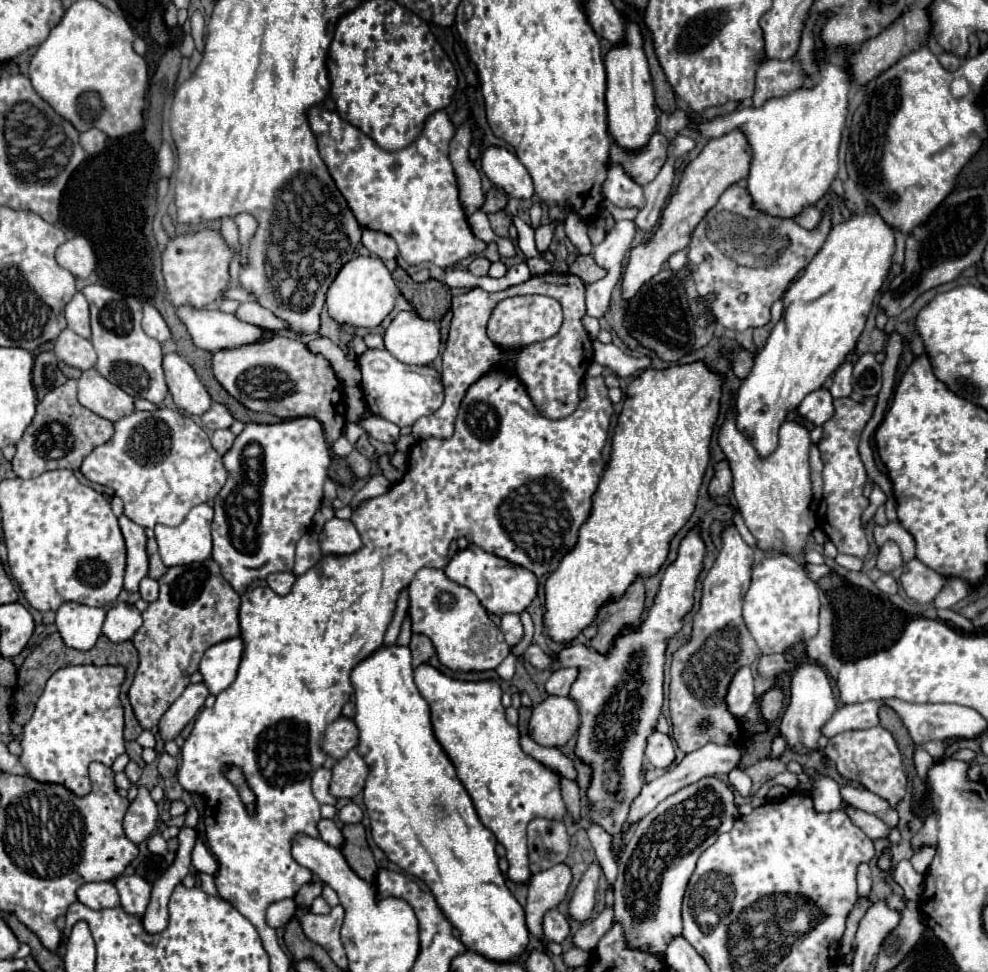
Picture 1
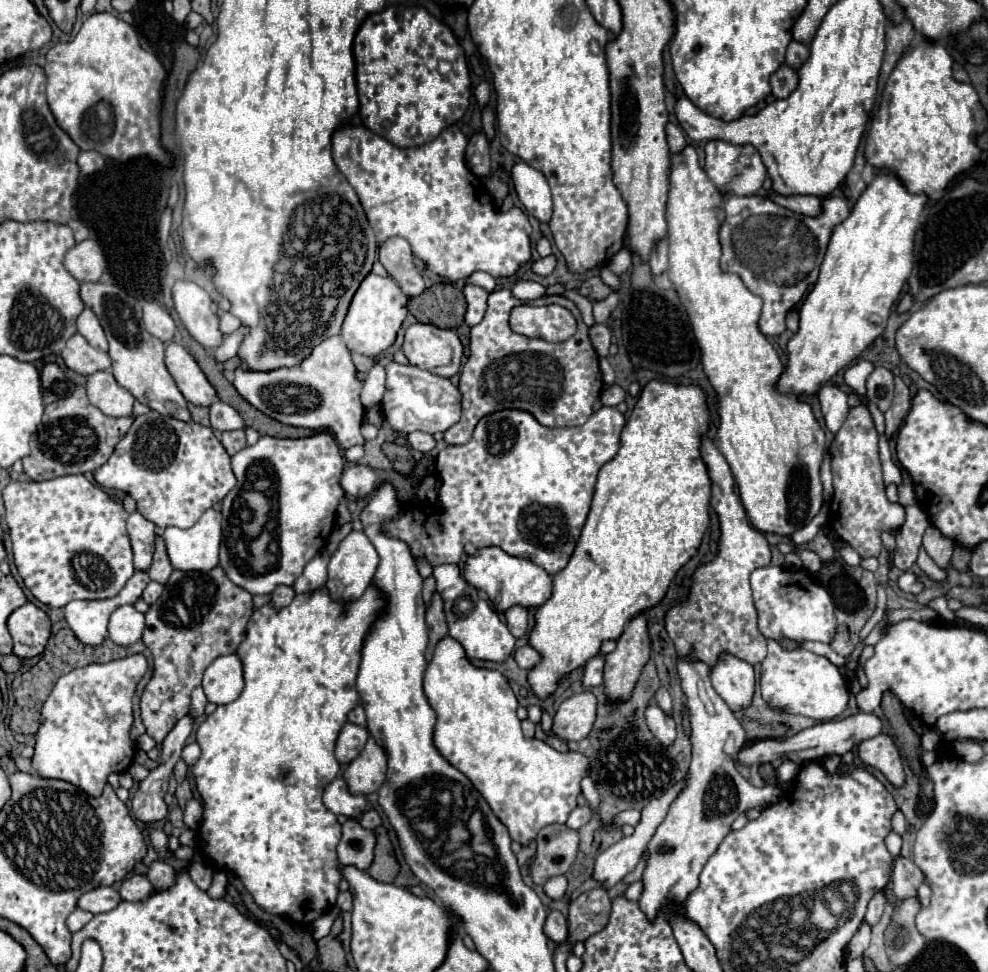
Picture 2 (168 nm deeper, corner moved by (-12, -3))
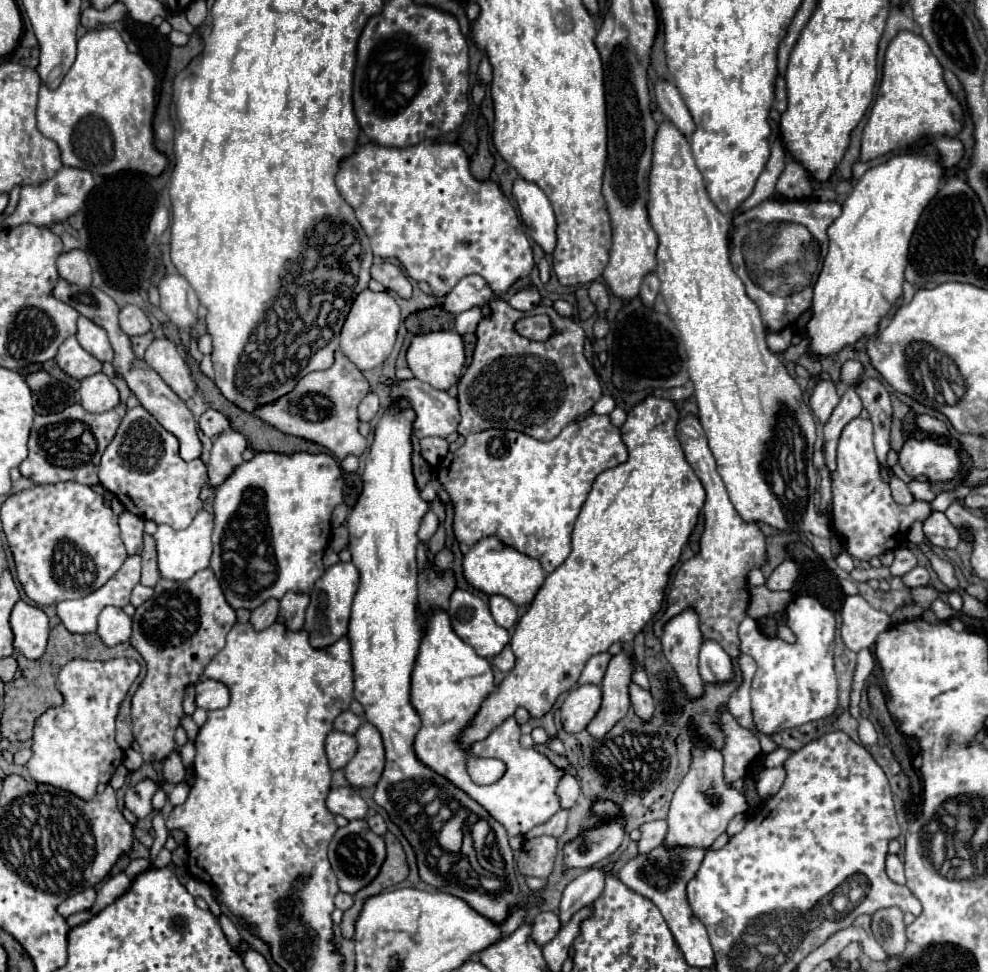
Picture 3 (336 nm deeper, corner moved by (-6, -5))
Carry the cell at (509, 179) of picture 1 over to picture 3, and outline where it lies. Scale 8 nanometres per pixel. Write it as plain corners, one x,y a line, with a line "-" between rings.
517,178
513,184
513,198
516,200
517,210
527,234
545,250
553,252
555,248
555,214
545,196
545,192
527,182

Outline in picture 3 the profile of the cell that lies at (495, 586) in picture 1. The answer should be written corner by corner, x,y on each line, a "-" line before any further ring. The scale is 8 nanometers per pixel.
483,538
475,546
469,548
469,552
463,558
463,574
465,574
465,580
473,588
477,588
489,596
493,596
493,594
505,596
517,606
531,604
545,580
545,572
535,558
529,558
529,556
517,552
515,548
503,546
497,538

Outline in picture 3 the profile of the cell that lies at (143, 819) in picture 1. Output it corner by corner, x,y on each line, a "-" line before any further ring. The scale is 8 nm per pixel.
143,778
139,784
127,788
125,792
125,808
131,810
137,818
145,818
153,812
151,798
157,792
159,784
151,778

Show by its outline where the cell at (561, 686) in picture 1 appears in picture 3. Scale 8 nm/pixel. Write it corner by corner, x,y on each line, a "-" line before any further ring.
607,652
595,654
595,656
587,662
587,666
585,666
585,670
583,670
581,678
579,678
579,684
581,684
581,686
583,686
583,684
597,684
597,686
599,686
601,680
603,680
603,674
605,674
605,668
607,668
609,658
611,658
611,654
607,654

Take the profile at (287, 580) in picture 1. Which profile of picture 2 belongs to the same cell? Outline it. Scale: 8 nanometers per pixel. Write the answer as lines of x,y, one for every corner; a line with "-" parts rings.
281,586
281,588
275,588
275,592
271,594
271,604
273,604
275,610
279,610
279,608
289,606
293,598
295,598
293,588
285,588
285,586

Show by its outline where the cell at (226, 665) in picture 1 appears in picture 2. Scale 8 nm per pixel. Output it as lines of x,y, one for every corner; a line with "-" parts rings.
235,654
219,656
203,674
203,692
213,704
229,704
243,690
243,668

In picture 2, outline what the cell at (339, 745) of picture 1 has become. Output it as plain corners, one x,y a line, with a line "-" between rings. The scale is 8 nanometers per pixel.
347,722
337,738
337,746
335,746
335,756
341,764
349,764
351,760
355,760
359,756
359,752
363,750
365,742
369,738
369,732
357,724

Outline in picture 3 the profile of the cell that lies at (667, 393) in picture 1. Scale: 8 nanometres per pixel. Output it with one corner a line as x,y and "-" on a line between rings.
647,396
627,414
625,424
621,426
621,438
627,446
629,458
615,468
603,470
595,478
593,488
581,508
581,520
577,520
573,528
573,550
569,558
545,578
533,604
517,622
509,644
517,664
501,682
497,692
483,702
473,724
465,730
465,746
483,740
507,716
513,716
517,706
527,708
535,718
549,712
557,696
577,684
591,656
607,652
613,642
629,646
635,634
659,612
671,568
679,562
681,550
687,544
697,524
697,516
705,504
703,484
685,460
679,444
675,432
677,420
679,410
675,404
655,396

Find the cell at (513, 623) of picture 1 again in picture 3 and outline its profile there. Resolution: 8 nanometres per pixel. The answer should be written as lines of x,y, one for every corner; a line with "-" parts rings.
491,596
489,598
489,608
499,626
505,630
511,630
517,624
517,606
507,600
505,596

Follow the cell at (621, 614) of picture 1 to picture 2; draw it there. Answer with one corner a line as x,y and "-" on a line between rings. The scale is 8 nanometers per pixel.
639,614
625,626
617,648
605,656
605,696
611,702
625,702
631,698
649,654
651,642
647,622
645,616

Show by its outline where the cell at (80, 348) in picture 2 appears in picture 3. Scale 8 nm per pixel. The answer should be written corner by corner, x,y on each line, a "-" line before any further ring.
75,336
67,338
59,346
55,362
57,362
57,366
63,372
67,372
69,376
73,376
75,380
83,380
87,376
93,376
93,374
101,372
101,368
103,368
103,364
95,356
91,356
89,352
85,352
81,348
81,344
77,342

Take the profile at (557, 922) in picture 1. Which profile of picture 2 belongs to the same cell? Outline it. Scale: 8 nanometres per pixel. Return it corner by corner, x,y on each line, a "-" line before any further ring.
551,910
551,912
547,914
543,932
545,932
545,936
547,936
549,940
553,940
555,944
565,942
565,938
567,938
567,920
565,920
565,916
563,916
559,910

